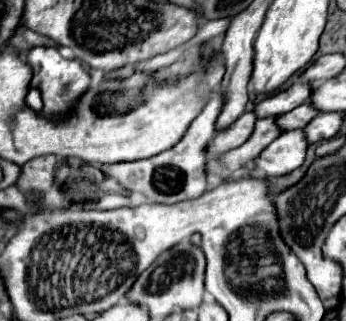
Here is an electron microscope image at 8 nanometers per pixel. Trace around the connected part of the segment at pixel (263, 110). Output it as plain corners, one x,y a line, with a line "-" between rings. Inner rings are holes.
294,83
292,87
272,95
272,97
266,97
264,101
256,103
254,105
254,115
258,119
262,117
272,117
272,115
280,115
280,113
286,113
302,103
308,101
308,95
310,95
310,85
308,83

